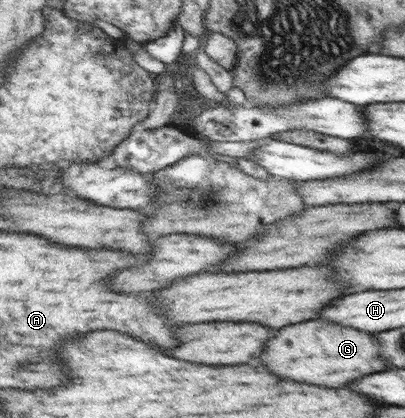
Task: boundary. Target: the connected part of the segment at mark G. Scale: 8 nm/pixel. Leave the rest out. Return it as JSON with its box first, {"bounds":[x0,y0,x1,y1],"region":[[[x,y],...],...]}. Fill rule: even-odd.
{"bounds":[259,318,387,389],"region":[[[317,318],[276,331],[273,339],[267,341],[259,355],[259,363],[283,379],[335,389],[363,375],[387,369],[387,365],[379,361],[380,351],[375,341],[374,332],[359,331],[334,321]]]}

